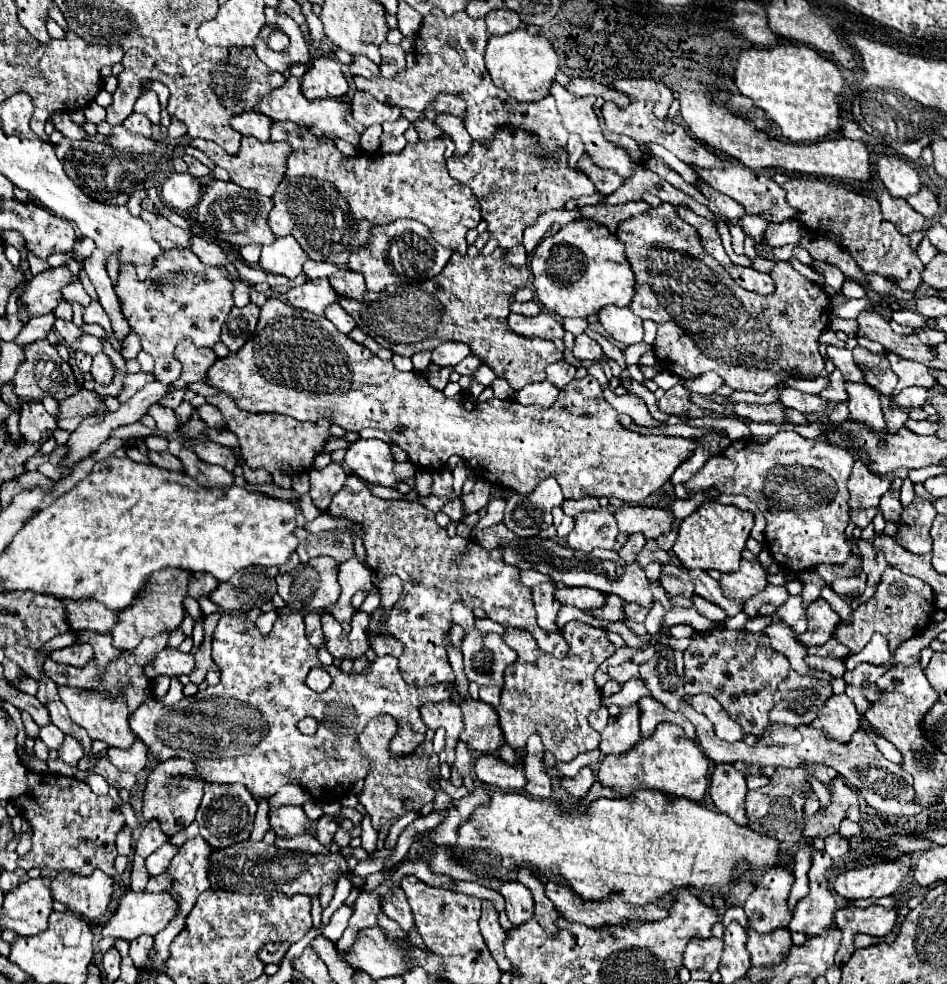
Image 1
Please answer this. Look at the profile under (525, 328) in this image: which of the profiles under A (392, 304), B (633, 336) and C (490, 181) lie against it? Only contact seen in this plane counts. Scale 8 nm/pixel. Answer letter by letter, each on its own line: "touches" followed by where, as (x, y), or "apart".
A: touches (523, 335)
B: apart
C: apart

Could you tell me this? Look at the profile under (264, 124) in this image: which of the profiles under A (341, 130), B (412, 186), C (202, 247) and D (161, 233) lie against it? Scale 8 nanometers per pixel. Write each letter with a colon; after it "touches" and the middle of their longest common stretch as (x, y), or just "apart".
A: touches (263, 113)
B: touches (270, 130)
C: apart
D: apart

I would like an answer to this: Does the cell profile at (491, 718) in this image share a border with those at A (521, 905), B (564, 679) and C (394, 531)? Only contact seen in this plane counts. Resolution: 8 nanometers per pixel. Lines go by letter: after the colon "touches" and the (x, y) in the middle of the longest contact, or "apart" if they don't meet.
A: apart
B: touches (499, 723)
C: touches (450, 663)

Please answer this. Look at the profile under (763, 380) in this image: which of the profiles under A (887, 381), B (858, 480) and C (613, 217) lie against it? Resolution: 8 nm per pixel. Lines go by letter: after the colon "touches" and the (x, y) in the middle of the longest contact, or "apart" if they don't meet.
A: apart
B: apart
C: touches (632, 217)

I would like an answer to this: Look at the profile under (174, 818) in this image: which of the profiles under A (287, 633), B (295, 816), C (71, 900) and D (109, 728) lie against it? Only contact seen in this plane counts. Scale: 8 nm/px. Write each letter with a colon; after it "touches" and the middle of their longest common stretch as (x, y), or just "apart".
A: touches (187, 760)
B: apart
C: apart
D: apart

